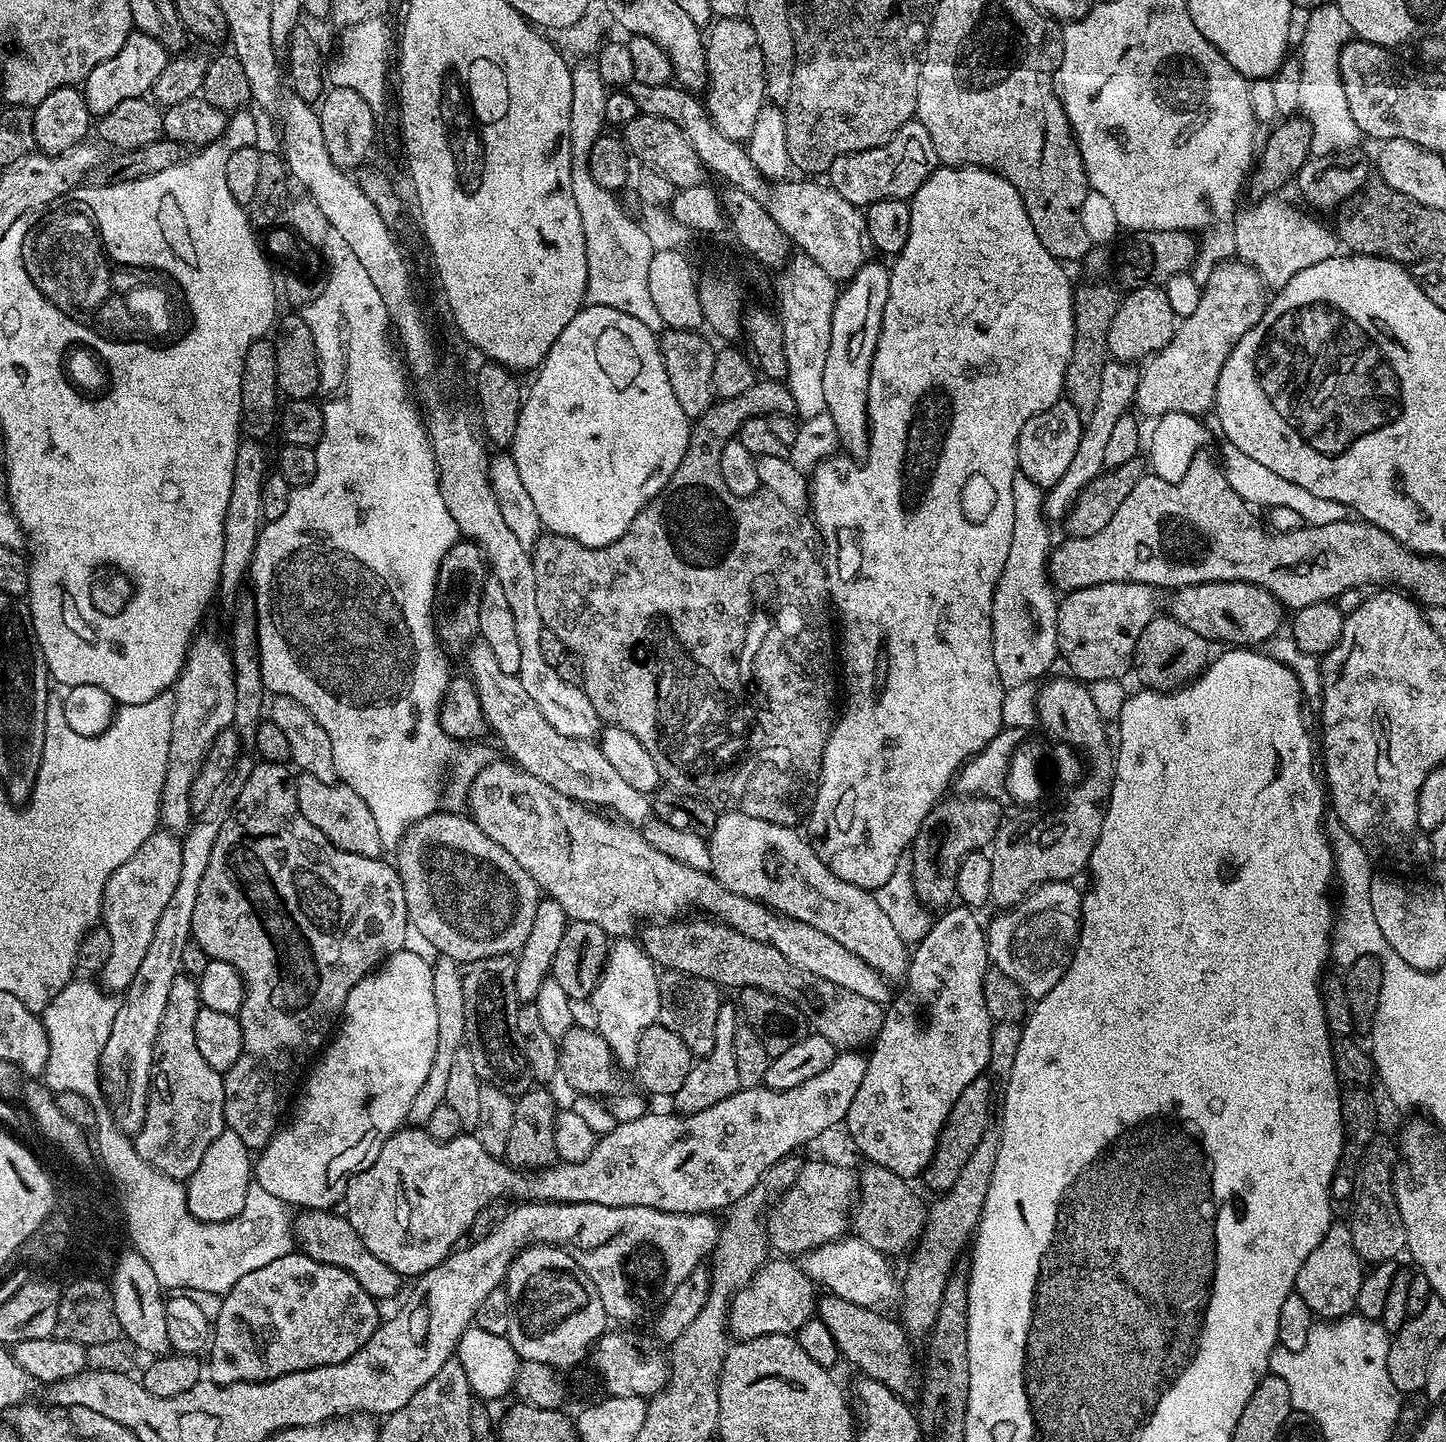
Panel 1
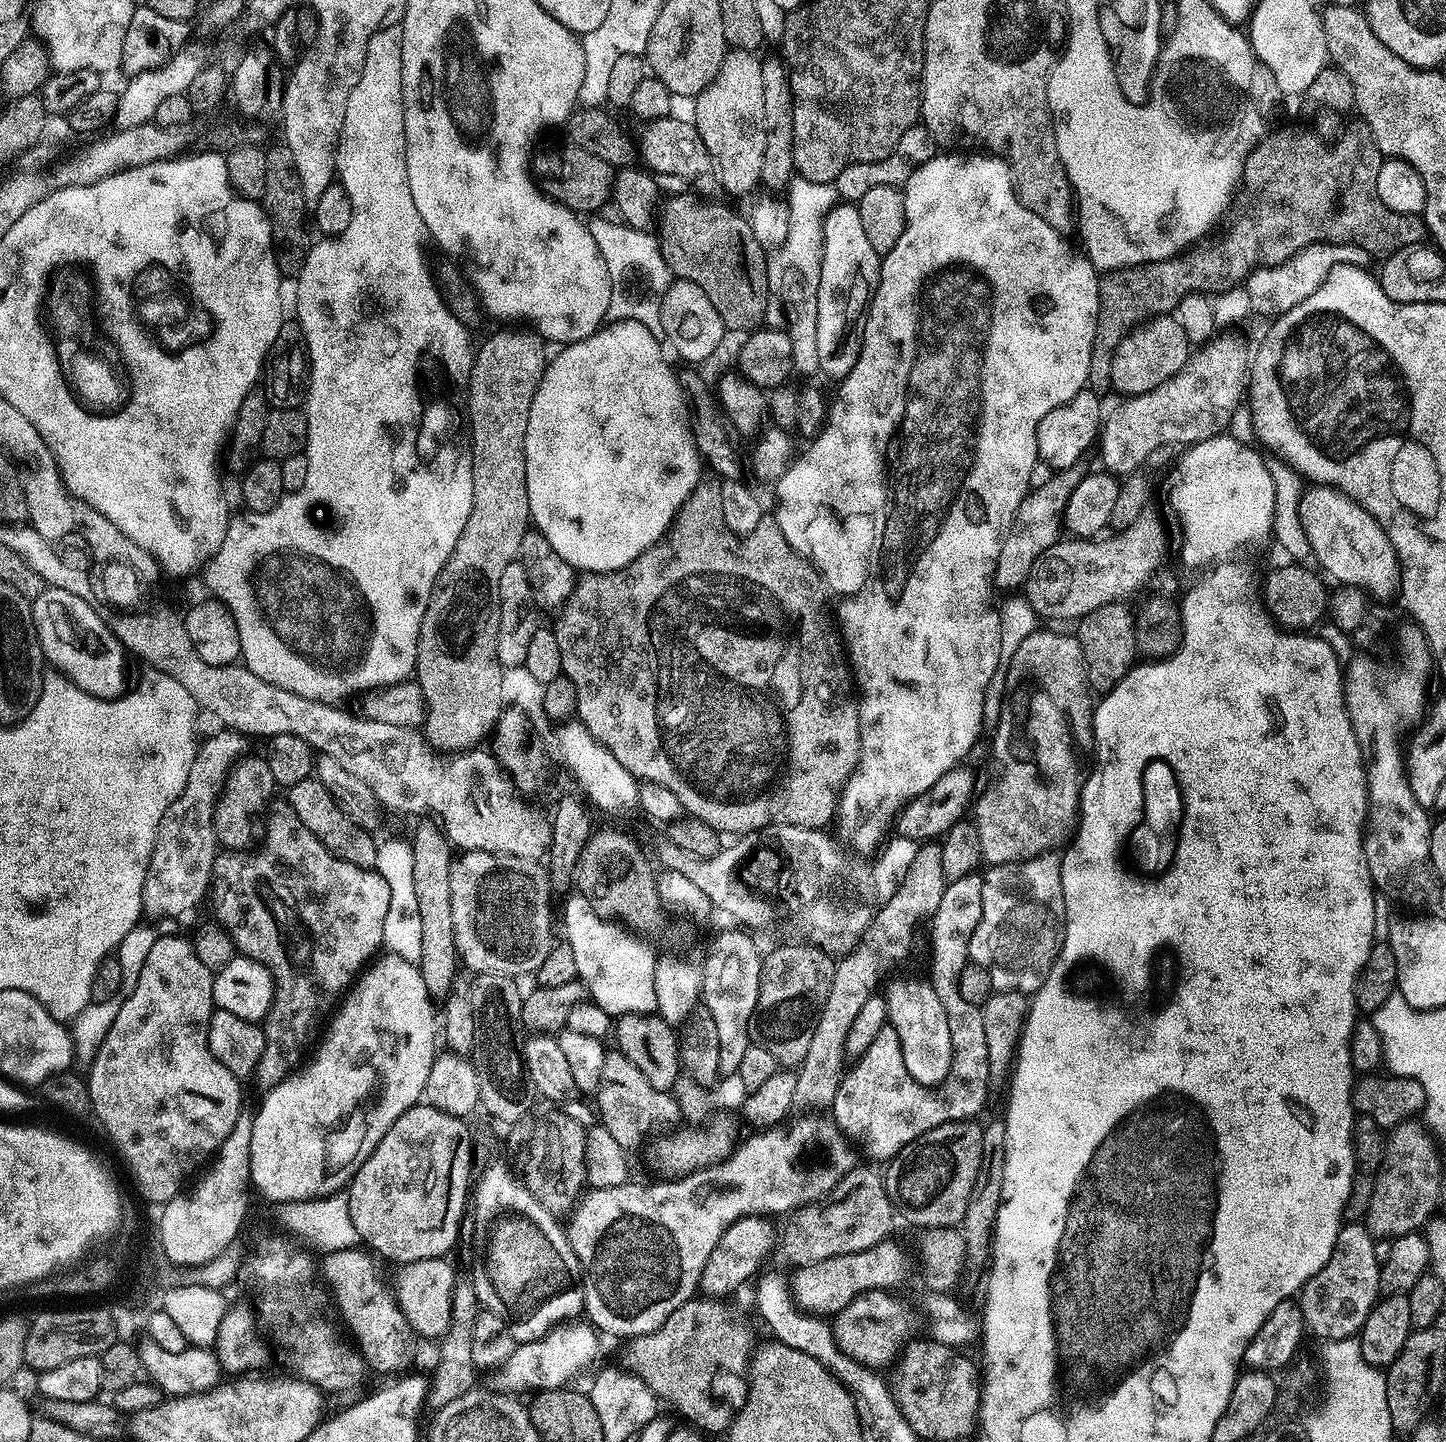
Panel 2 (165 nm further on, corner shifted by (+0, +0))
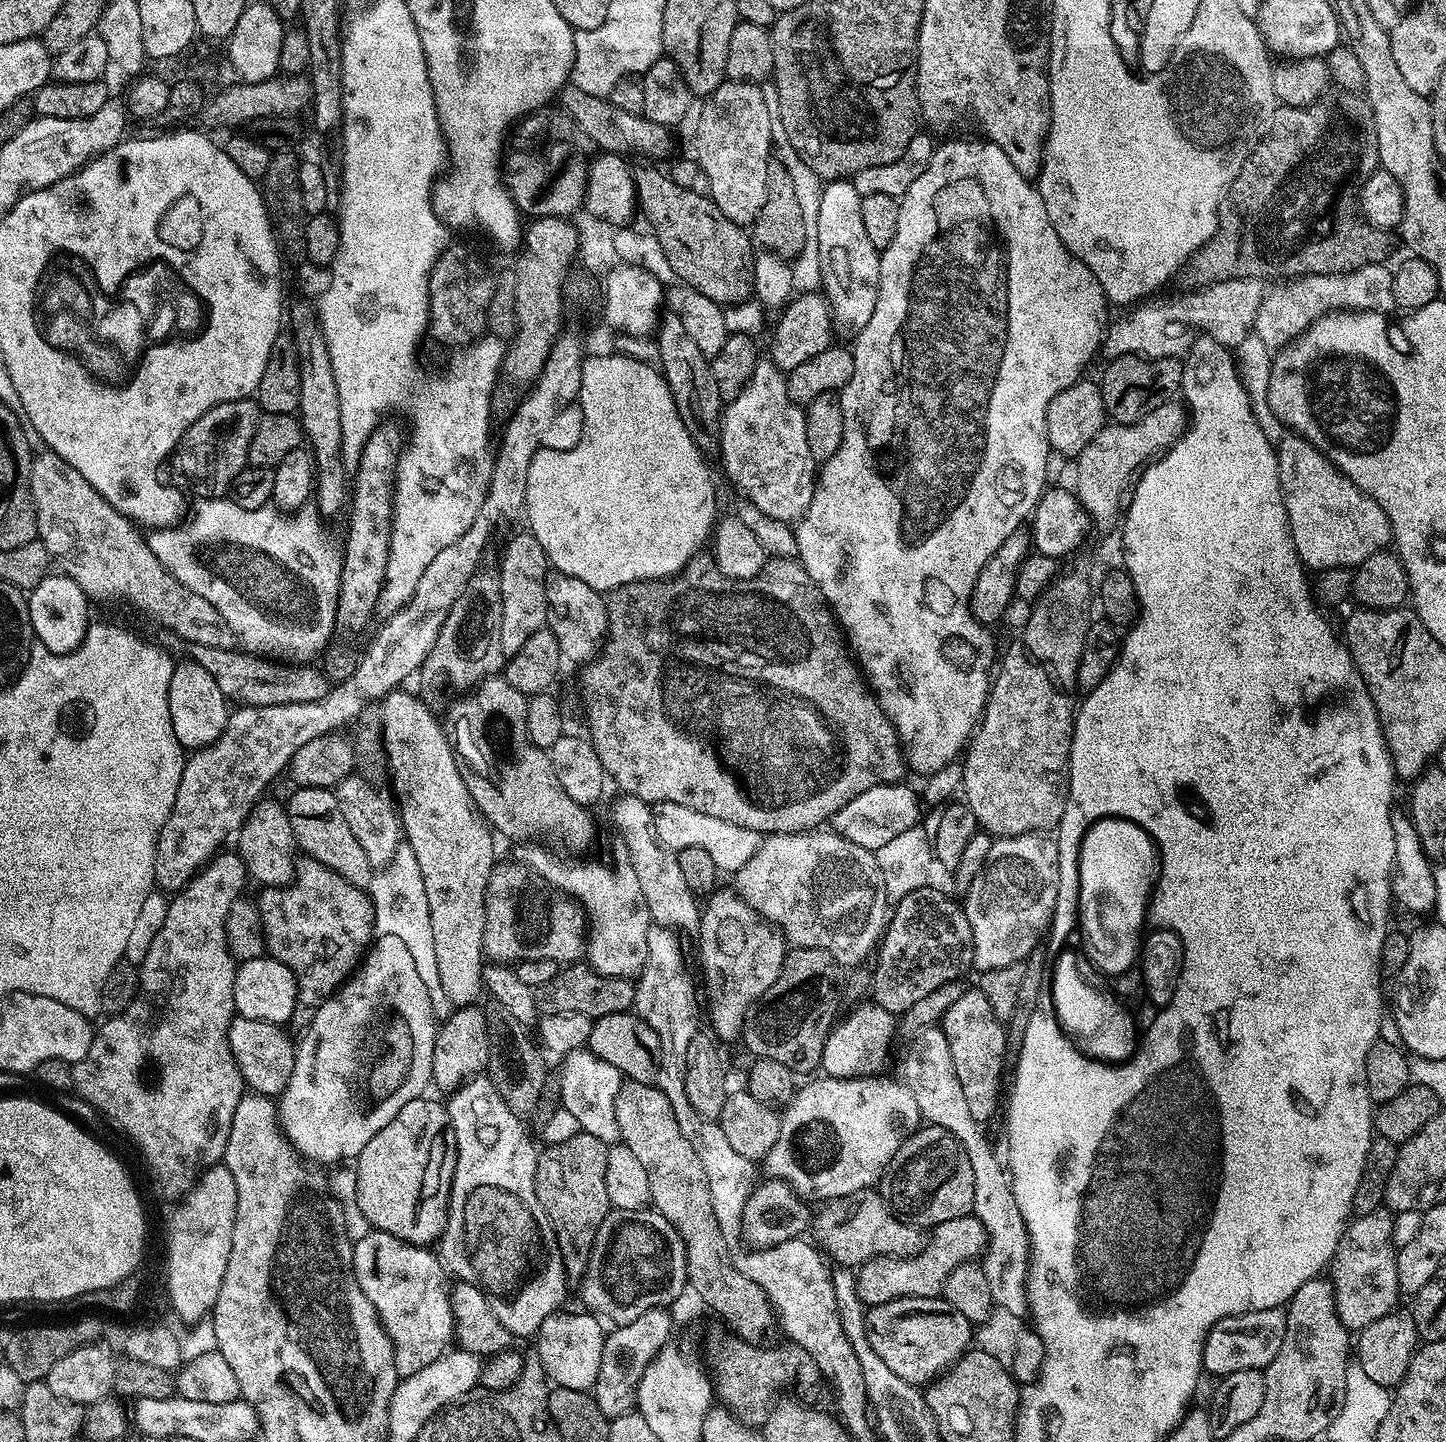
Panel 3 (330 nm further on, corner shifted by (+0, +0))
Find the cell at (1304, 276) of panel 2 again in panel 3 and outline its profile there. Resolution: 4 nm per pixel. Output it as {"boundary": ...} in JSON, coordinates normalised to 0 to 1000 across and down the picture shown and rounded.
{"boundary":[[[959,182],[956,183],[945,183],[942,184],[939,189],[941,193],[941,205],[938,203],[938,197],[934,191],[925,190],[923,191],[902,191],[898,193],[892,200],[885,200],[883,202],[878,202],[875,205],[874,208],[871,211],[871,217],[869,219],[869,224],[867,225],[867,232],[875,238],[875,240],[878,243],[885,243],[890,241],[893,236],[900,232],[909,222],[914,222],[915,219],[918,218],[919,216],[932,214],[933,212],[939,212],[940,216],[942,216],[956,216],[958,218],[962,217],[962,214],[966,213],[965,207],[964,207],[964,198],[963,198],[963,187]]]}

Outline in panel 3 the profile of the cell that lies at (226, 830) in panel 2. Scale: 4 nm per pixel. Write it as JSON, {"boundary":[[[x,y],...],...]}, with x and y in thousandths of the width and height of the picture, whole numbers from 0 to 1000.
{"boundary":[[[180,554],[172,564],[163,580],[164,583],[162,588],[169,599],[169,605],[174,610],[175,607],[183,616],[196,616],[197,613],[202,612],[202,609],[205,606],[203,594],[205,593],[206,586],[197,558],[185,554]]]}

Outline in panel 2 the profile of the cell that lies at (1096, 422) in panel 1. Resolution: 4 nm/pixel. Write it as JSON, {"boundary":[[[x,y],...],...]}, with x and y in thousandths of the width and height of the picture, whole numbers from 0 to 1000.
{"boundary":[[[747,323],[728,327],[725,333],[721,334],[719,336],[717,335],[708,345],[698,365],[694,369],[694,375],[690,381],[687,400],[689,408],[705,408],[712,398],[712,393],[715,393],[721,383],[726,381],[726,379],[729,379],[731,374],[734,374],[734,367],[737,365],[736,354],[738,348],[740,347],[740,343],[742,343],[743,338],[746,337],[746,333],[750,330],[750,328],[750,325]]]}

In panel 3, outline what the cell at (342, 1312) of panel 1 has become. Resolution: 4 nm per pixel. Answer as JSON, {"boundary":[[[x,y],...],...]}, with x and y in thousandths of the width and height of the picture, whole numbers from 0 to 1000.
{"boundary":[[[259,853],[243,863],[243,883],[270,928],[274,954],[277,956],[297,947],[300,942],[311,937],[310,931],[314,929],[311,890],[307,888],[308,880],[304,870],[296,868],[299,867]]]}

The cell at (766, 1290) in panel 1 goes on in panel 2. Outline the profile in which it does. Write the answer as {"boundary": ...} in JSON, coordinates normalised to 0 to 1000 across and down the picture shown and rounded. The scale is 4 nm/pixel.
{"boundary":[[[615,859],[591,870],[580,870],[577,872],[568,872],[560,878],[555,878],[546,885],[546,894],[550,906],[568,914],[577,913],[591,900],[598,896],[615,895],[625,885],[625,870],[619,859]]]}

